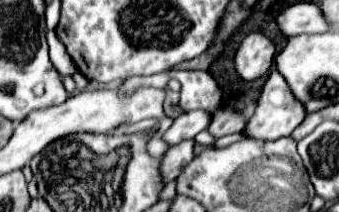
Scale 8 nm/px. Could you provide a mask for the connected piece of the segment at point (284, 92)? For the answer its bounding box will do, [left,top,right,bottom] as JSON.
[243,71,305,141]

